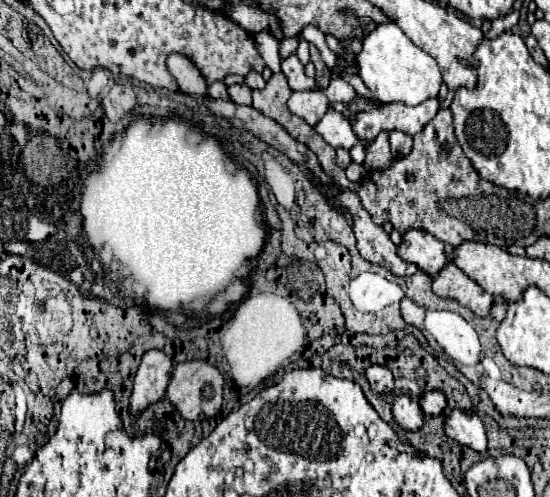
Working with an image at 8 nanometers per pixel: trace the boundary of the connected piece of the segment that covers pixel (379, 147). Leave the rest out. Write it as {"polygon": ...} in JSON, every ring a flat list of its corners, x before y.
{"polygon":[[379,132,379,136,371,142,363,166,367,170,383,170,391,166,391,154,387,152,387,132]]}

